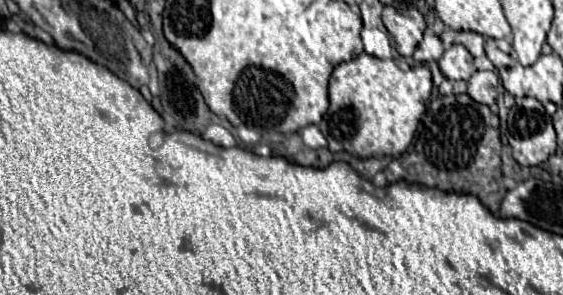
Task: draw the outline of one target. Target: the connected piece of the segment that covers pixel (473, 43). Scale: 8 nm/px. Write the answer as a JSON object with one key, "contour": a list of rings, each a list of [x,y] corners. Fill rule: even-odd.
{"contour":[[[452,31],[452,39],[454,39],[454,43],[464,45],[472,53],[472,57],[482,57],[484,55],[482,35],[472,33],[472,31]]]}

